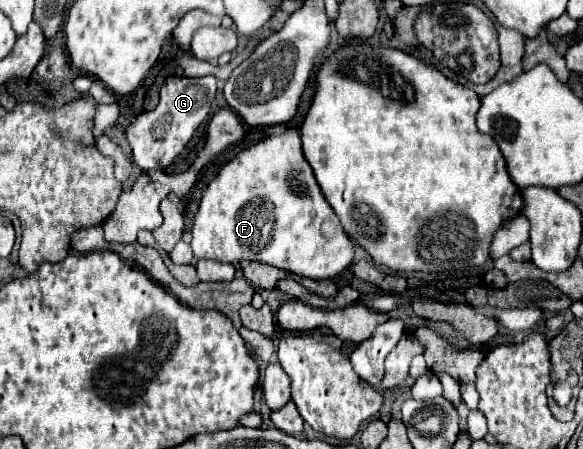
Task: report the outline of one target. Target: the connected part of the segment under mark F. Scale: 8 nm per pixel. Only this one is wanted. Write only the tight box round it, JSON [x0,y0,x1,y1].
[191,128,353,280]

